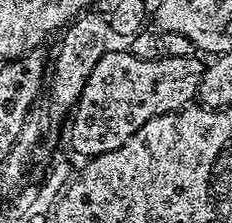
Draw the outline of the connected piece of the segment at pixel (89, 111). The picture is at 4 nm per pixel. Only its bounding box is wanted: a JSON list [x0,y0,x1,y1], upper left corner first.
[68,49,205,157]

